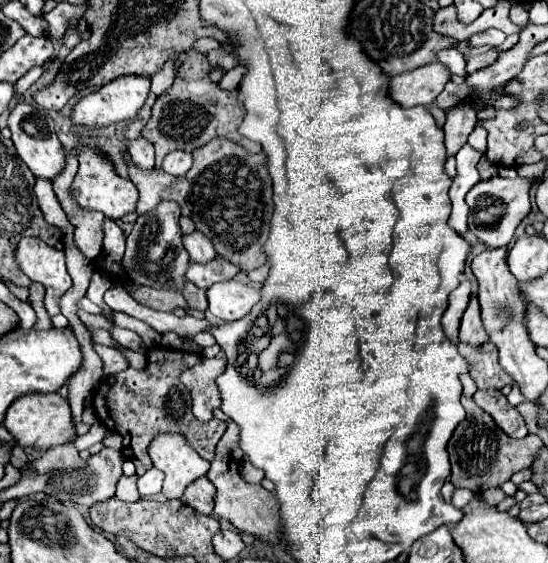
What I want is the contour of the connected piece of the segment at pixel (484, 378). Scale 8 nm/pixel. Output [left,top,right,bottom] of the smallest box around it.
[459,341,513,389]

